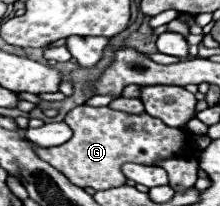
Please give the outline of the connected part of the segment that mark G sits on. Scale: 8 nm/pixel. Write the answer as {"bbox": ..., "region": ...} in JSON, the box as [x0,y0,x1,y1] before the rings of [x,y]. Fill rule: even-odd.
{"bbox":[26,105,192,189],"region":[[[80,105],[66,115],[66,123],[72,127],[74,135],[60,147],[38,149],[32,141],[26,141],[36,155],[62,171],[74,185],[92,187],[92,189],[110,189],[126,185],[126,175],[122,173],[124,163],[142,163],[156,165],[170,157],[188,157],[192,153],[186,129],[174,129],[162,125],[156,117],[128,115],[122,111],[112,111],[110,107],[88,107]]]}

